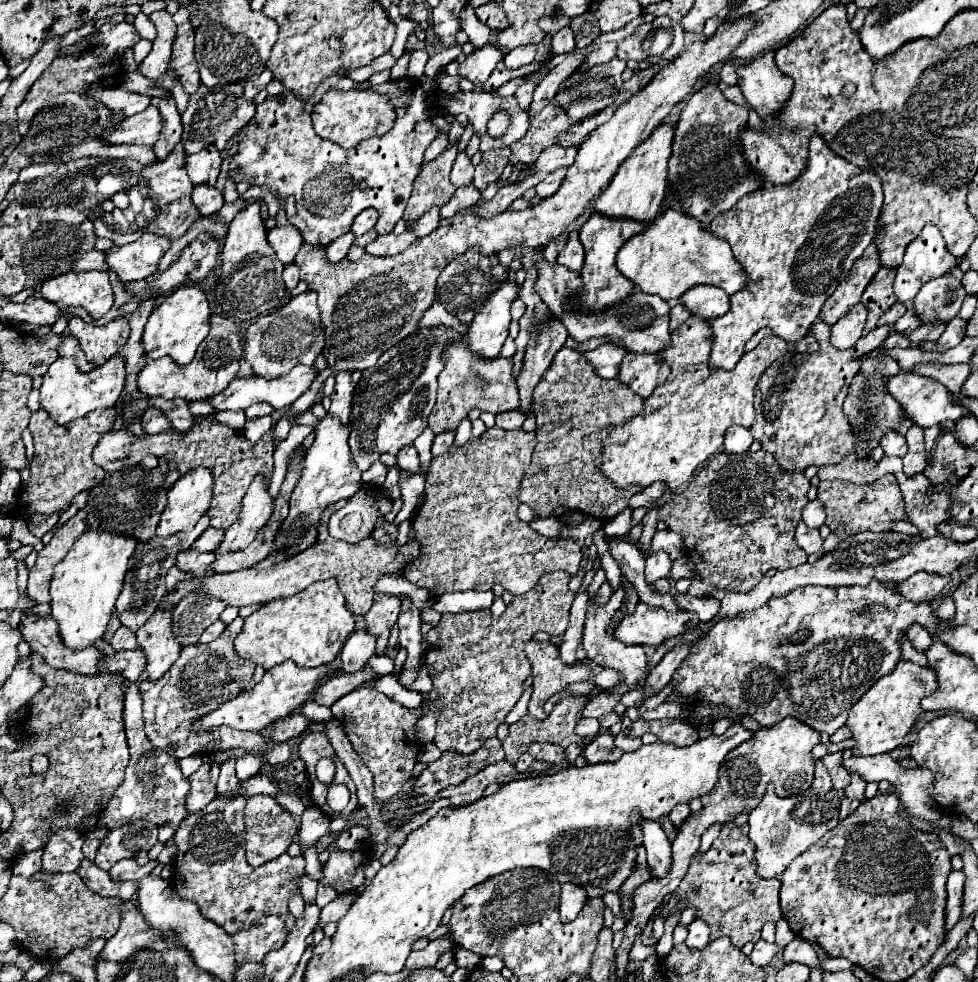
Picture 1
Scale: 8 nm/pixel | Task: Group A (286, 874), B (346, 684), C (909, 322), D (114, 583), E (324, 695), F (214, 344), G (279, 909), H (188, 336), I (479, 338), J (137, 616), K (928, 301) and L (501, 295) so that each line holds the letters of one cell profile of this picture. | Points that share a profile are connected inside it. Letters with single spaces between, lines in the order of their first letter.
A G
B E
C
D
F
H
I L
J
K

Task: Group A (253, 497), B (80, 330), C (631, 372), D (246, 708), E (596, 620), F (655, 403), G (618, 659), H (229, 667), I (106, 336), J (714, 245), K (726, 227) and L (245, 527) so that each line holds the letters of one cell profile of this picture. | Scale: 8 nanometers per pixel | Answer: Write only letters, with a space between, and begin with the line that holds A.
A L
B I
C
D
E G
F
H
J
K

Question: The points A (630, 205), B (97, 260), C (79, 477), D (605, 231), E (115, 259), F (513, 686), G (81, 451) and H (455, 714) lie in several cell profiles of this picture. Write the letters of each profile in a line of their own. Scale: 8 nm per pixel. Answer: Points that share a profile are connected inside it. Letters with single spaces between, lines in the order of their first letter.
A
B
C G
D
E
F H

